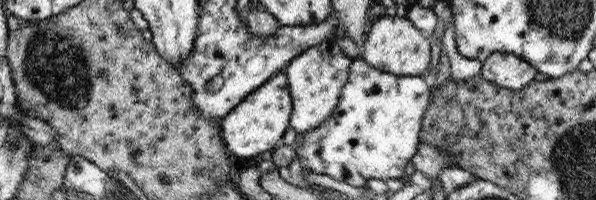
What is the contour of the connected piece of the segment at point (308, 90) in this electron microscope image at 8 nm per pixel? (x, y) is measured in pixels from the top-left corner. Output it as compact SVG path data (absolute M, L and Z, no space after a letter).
M327 38L289 62L285 75L289 81L289 93L293 95L293 117L290 123L298 135L320 127L337 109L342 87L348 83L353 60L333 38Z

